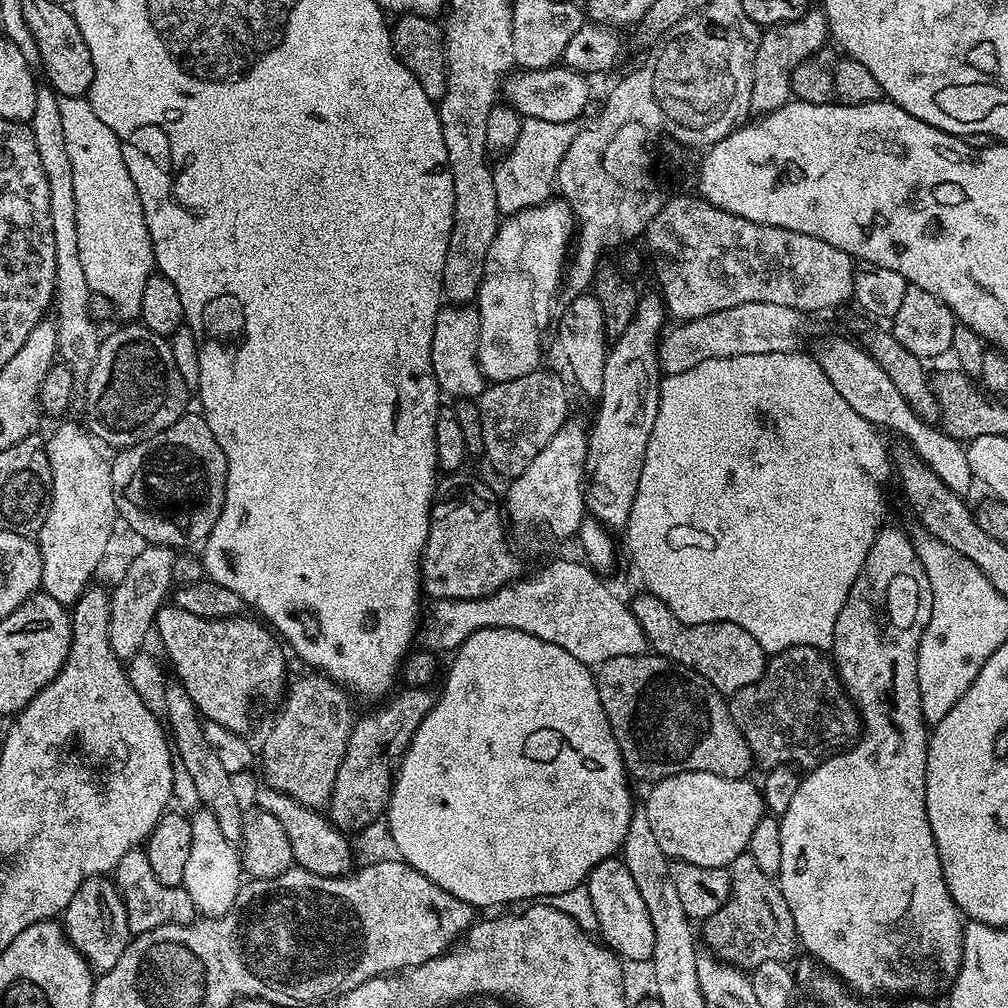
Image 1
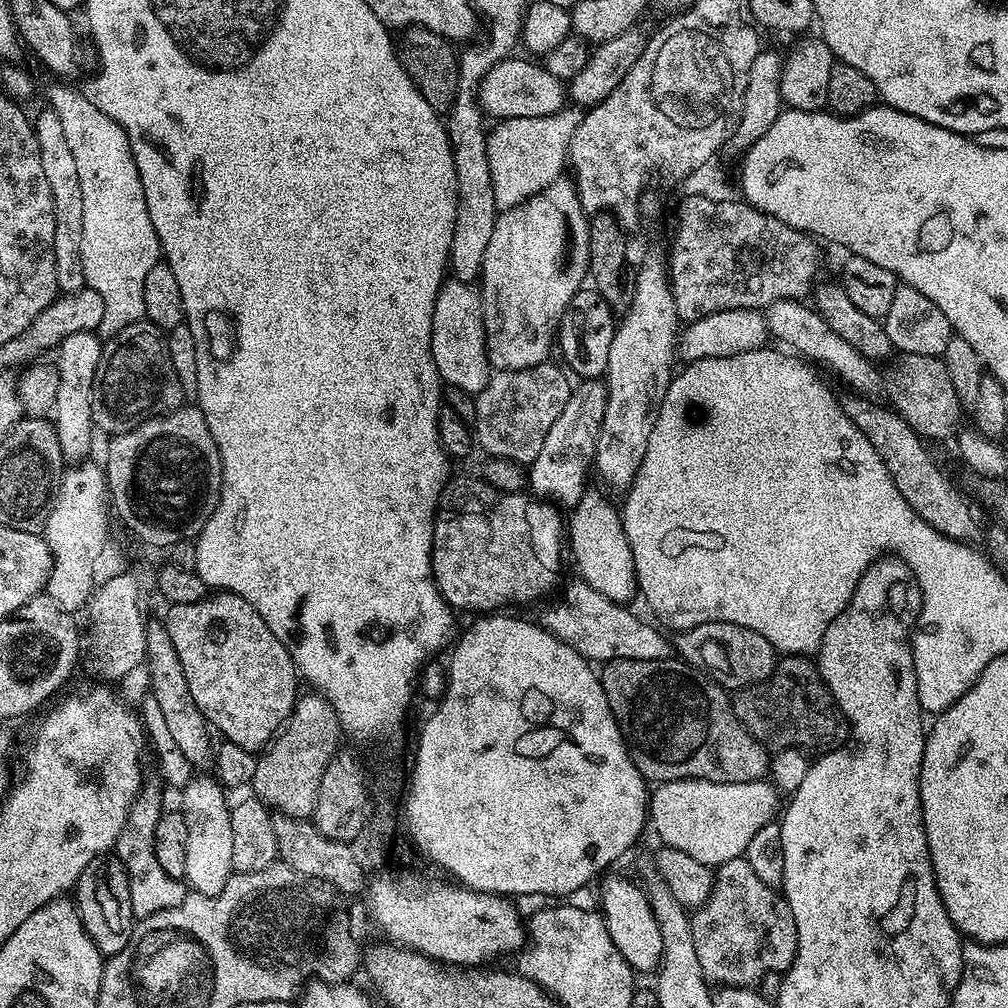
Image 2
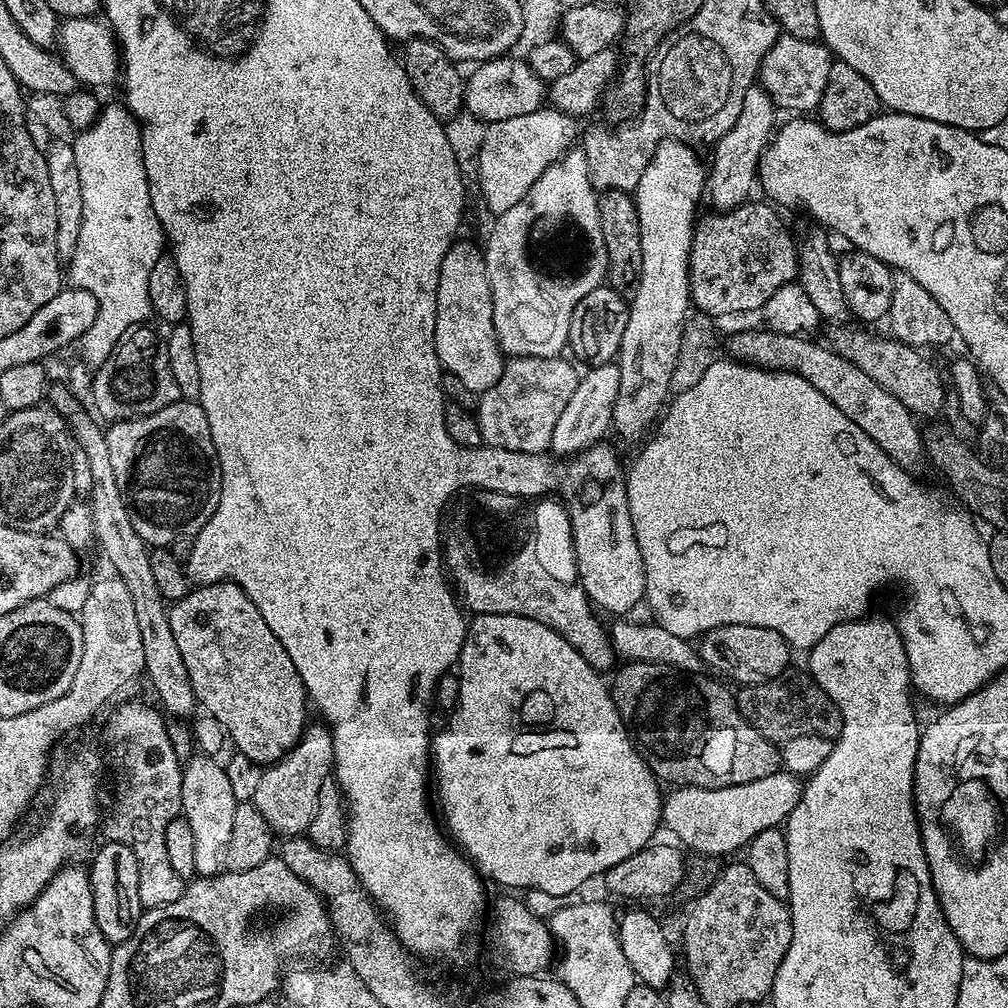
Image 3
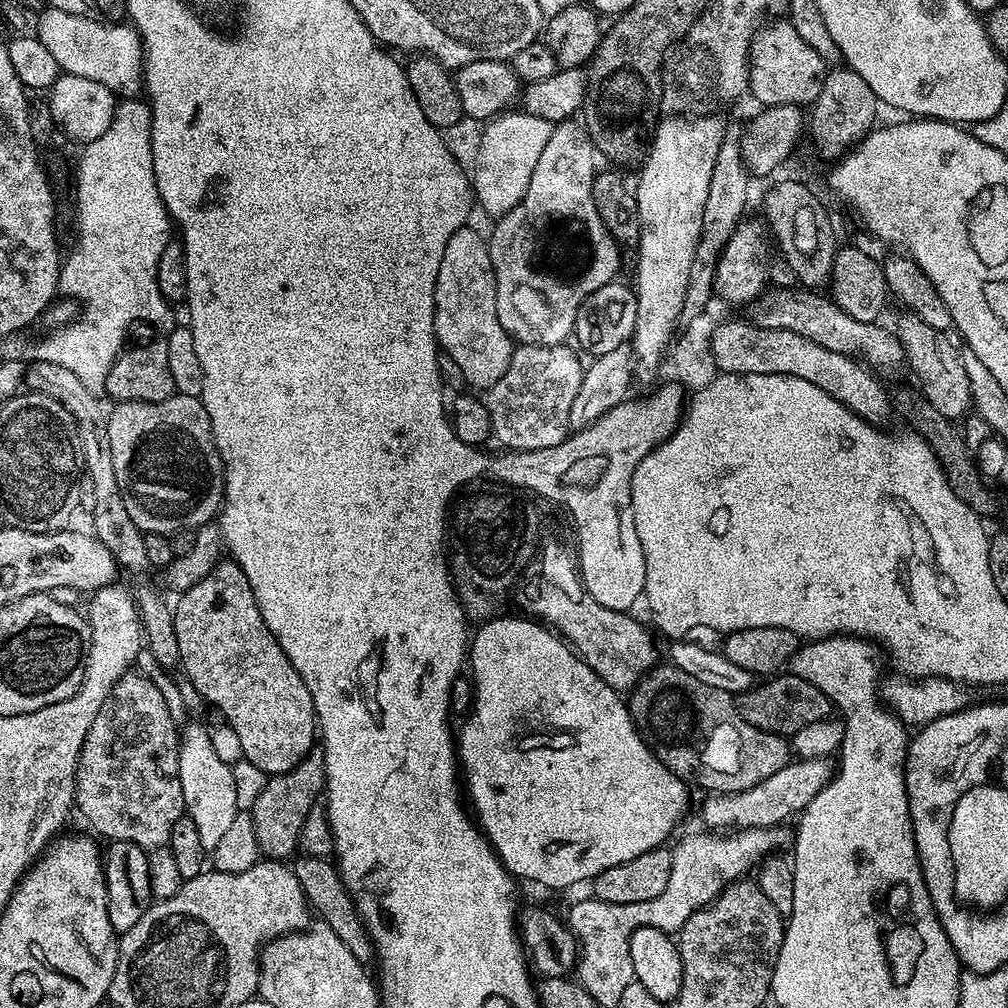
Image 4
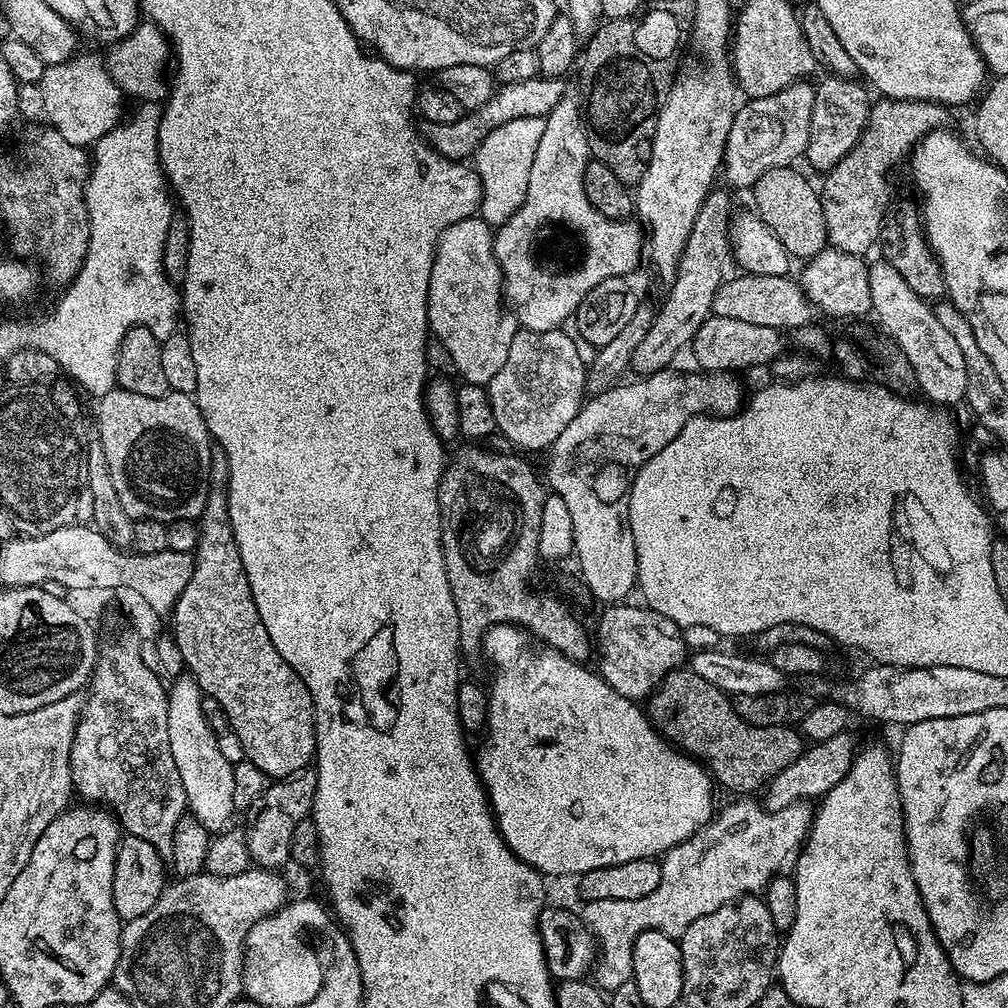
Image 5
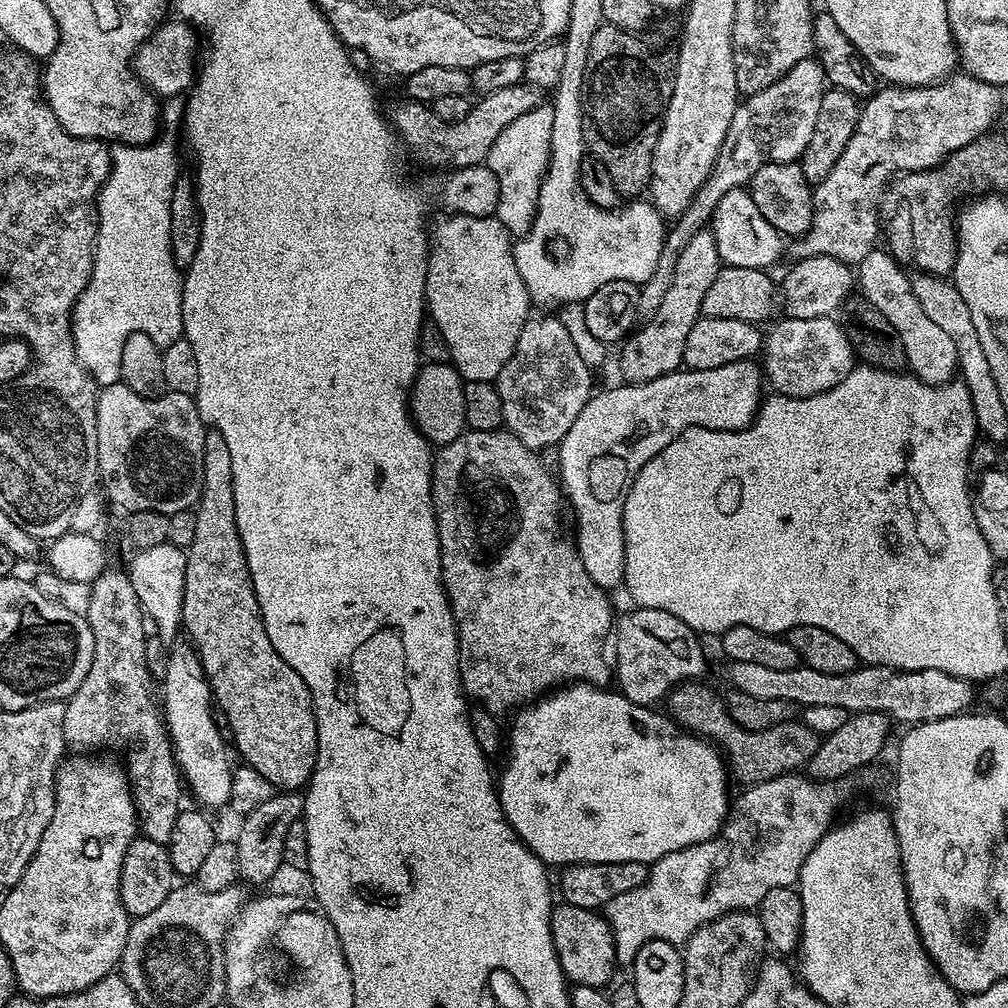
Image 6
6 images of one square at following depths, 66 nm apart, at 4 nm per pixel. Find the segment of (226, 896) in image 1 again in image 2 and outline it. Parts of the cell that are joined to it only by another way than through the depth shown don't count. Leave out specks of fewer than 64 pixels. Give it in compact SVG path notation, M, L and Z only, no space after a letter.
M208 774L192 778L182 791L184 805L182 811L186 818L186 881L191 891L203 896L216 896L226 886L234 874L234 833L230 831L230 800L227 800L225 789L219 779Z

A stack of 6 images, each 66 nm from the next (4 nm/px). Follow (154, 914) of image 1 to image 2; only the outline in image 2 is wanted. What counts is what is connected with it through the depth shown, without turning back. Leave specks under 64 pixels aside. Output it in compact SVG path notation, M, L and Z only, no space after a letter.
M145 787L133 802L122 834L116 840L114 855L124 863L130 882L130 906L133 917L136 918L158 914L158 910L170 910L181 904L190 891L184 880L170 878L170 874L162 870L154 854L154 826L158 826L161 811L159 794L154 789Z

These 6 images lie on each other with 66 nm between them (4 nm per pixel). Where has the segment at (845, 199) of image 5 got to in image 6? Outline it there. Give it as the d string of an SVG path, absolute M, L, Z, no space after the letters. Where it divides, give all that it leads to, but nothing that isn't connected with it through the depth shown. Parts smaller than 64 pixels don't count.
M953 74L947 80L940 81L939 84L923 84L922 86L914 86L913 88L905 88L903 86L884 86L872 93L863 101L860 117L858 118L858 126L854 130L854 134L850 138L850 142L846 142L846 150L842 150L842 158L838 158L838 162L834 162L834 170L830 170L830 174L826 174L826 178L822 183L815 185L812 193L812 225L803 236L795 241L796 244L792 248L793 257L801 258L805 256L829 256L838 259L849 266L857 266L870 252L877 247L878 237L881 235L881 224L879 218L879 208L881 196L884 195L889 187L890 181L897 174L911 172L913 170L923 170L926 168L935 168L937 164L948 159L953 152L957 152L962 146L977 140L978 137L985 135L989 131L988 128L996 120L996 115L1004 108L1004 92L1003 87L987 84L978 79L977 76L967 74Z

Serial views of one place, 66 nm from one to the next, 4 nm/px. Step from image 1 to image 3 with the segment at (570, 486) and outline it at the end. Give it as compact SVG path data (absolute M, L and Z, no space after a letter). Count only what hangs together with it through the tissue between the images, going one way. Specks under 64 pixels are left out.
M614 362L593 365L586 371L588 372L585 375L583 373L577 379L570 401L566 402L566 407L554 426L551 451L562 458L570 458L592 448L596 443L601 443L607 437L605 434L611 431L614 401L618 396L621 372Z

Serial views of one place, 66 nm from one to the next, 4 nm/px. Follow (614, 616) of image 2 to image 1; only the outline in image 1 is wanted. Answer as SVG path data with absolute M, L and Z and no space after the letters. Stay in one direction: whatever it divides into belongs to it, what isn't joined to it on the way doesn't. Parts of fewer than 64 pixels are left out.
M556 560L545 566L541 572L533 576L525 575L512 583L502 586L494 594L474 598L473 600L432 600L432 609L425 611L422 623L418 628L418 636L425 649L436 654L455 653L456 649L483 628L513 628L526 634L534 634L534 638L542 638L542 642L554 642L554 646L562 646L566 654L574 654L578 662L589 666L599 666L610 658L623 656L642 656L649 651L646 634L638 624L627 603L619 600L606 585L600 584L601 577L587 563L576 560Z

